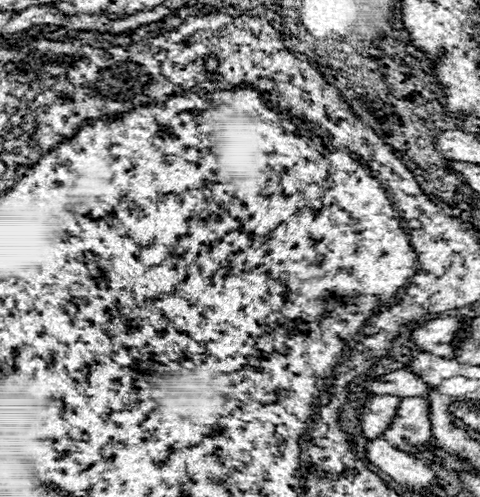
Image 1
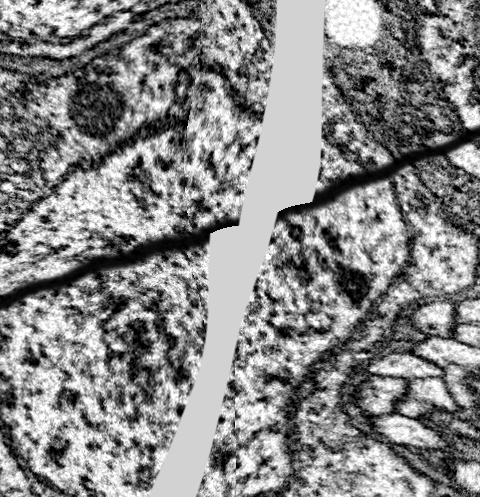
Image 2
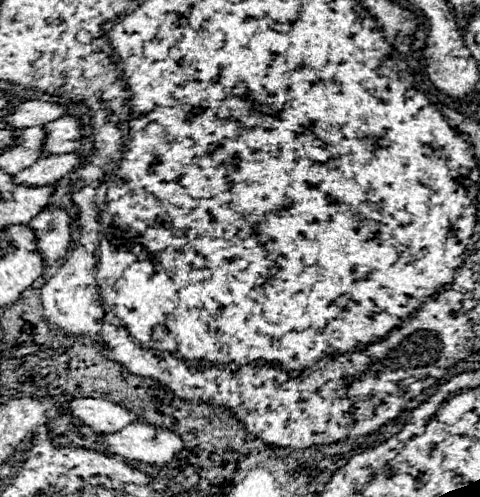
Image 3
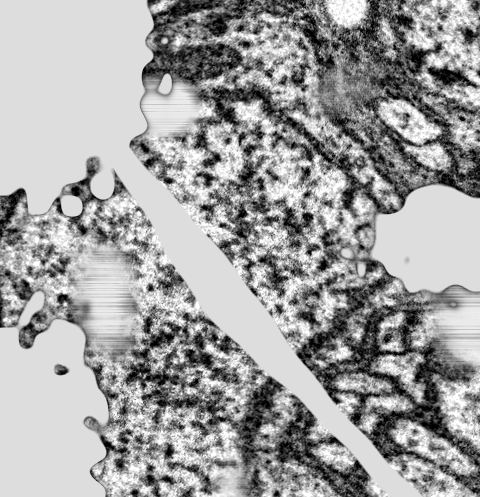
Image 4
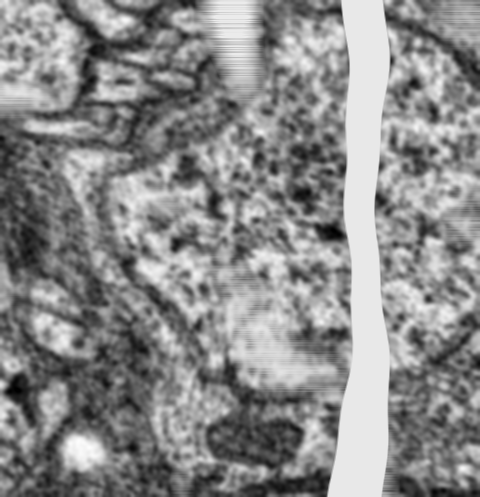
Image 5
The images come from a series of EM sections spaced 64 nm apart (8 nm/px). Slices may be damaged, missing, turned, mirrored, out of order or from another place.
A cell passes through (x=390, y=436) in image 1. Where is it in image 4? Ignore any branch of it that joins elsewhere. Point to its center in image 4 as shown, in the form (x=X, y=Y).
(x=376, y=407)

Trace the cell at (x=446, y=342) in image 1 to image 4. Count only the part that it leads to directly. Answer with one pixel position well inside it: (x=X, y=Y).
(x=389, y=329)

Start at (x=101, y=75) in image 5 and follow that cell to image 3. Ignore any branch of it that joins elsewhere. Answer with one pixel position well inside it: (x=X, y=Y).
(x=18, y=203)

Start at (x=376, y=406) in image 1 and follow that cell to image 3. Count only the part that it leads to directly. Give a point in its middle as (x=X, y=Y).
(x=65, y=136)

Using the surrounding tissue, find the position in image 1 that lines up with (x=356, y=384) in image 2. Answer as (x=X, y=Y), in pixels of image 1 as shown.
(x=341, y=406)

